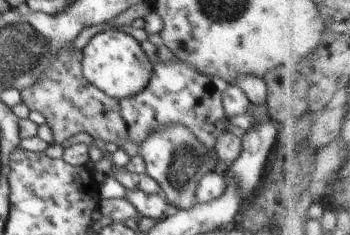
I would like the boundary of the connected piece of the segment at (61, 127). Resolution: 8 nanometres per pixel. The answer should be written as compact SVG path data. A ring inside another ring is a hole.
M71 42L68 47L58 51L56 61L30 87L20 91L22 101L30 112L36 110L46 118L55 143L61 144L76 133L88 133L95 140L100 139L123 148L129 135L120 113L120 100L106 95L89 83L82 73L82 51L73 47Z

